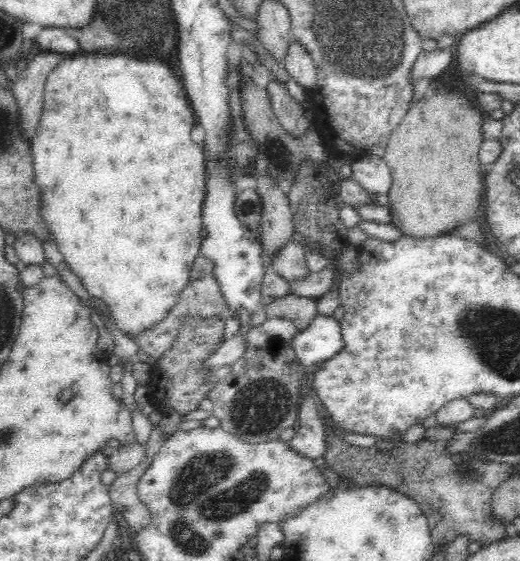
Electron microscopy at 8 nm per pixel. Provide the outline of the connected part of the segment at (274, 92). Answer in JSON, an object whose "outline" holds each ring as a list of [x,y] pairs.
{"outline":[[[270,81],[267,85],[267,90],[272,110],[277,116],[281,127],[292,137],[296,139],[303,138],[305,133],[313,127],[313,124],[303,117],[305,109],[295,102],[285,84]]]}

